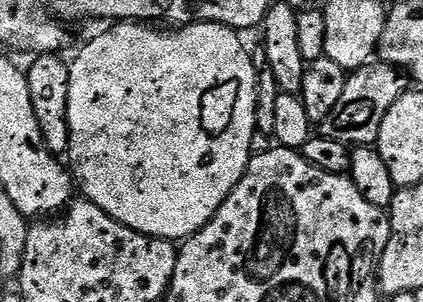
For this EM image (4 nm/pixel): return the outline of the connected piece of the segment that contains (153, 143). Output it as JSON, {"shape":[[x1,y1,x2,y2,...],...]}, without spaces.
{"shape":[[117,22,110,28,113,29,95,37,85,49,82,47,69,64,67,160,71,165,71,175,84,199,99,206,99,210,103,210,123,226,160,240,184,242,203,226,207,226,211,218,215,218,219,206,223,206,226,198,233,193,249,165,250,155,254,151,253,136,257,132,257,71,253,65,253,57,250,49,241,45,241,40,237,37,240,35,232,28,224,28,222,24,186,24,173,30,170,36,164,36,153,29,156,27,146,26,141,22]]}

